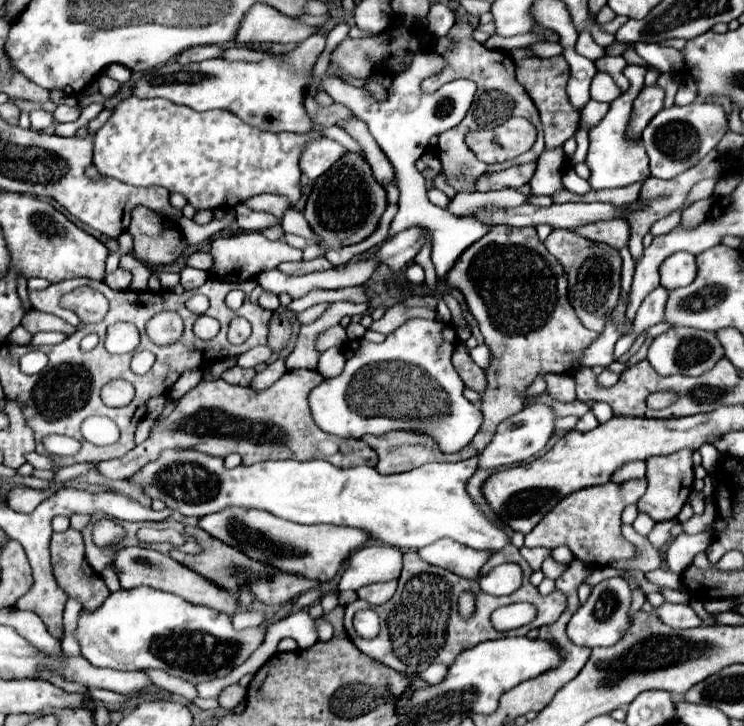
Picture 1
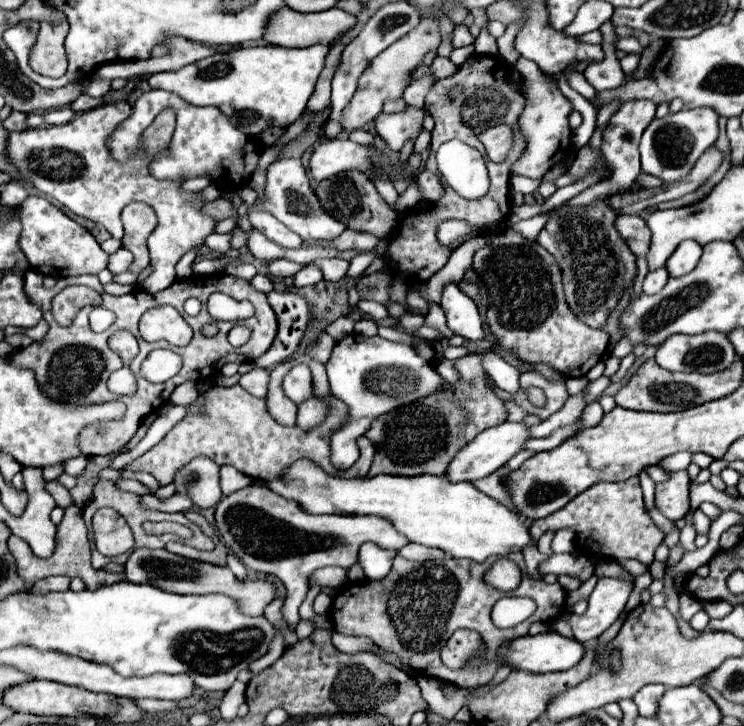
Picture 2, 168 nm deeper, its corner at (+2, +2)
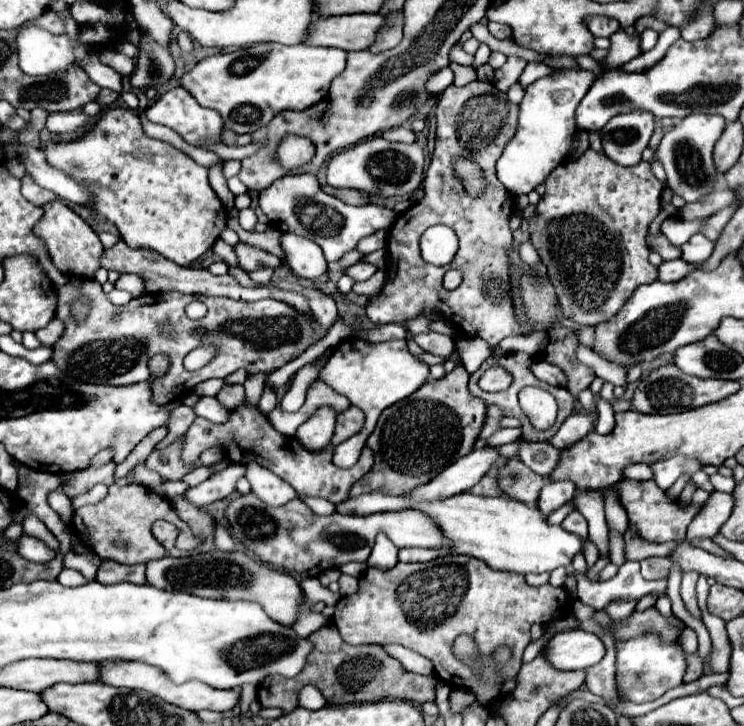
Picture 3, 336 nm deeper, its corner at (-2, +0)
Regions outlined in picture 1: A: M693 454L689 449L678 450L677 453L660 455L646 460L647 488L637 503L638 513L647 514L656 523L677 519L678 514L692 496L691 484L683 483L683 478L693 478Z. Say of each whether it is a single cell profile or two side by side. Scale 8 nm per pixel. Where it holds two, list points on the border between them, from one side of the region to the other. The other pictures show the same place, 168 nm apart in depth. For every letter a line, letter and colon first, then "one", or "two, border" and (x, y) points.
A: one

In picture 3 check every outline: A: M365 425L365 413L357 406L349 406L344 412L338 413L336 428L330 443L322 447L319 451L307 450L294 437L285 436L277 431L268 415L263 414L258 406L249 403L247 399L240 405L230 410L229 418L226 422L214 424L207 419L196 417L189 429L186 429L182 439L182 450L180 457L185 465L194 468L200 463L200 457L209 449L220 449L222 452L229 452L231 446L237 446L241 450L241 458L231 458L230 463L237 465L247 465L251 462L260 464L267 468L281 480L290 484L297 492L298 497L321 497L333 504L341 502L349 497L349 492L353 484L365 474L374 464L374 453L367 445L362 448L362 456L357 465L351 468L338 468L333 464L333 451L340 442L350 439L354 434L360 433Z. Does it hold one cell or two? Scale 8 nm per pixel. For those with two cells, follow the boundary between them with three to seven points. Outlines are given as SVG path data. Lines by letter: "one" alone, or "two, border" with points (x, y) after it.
A: one

